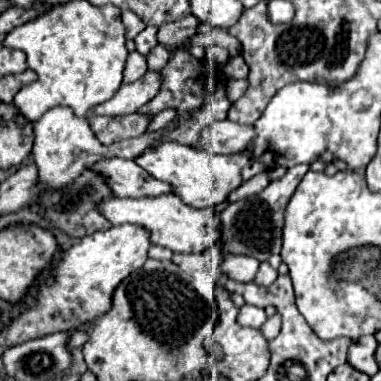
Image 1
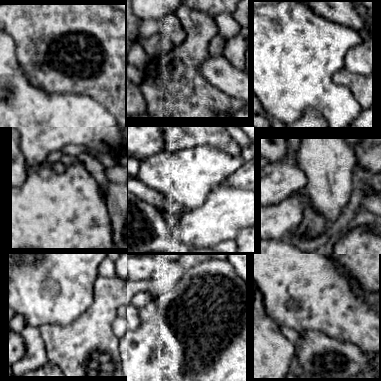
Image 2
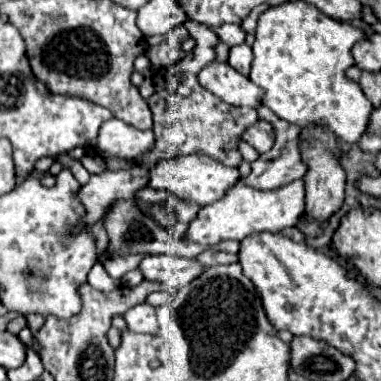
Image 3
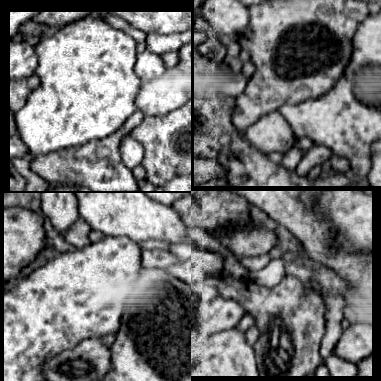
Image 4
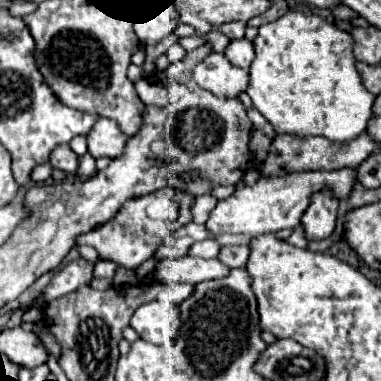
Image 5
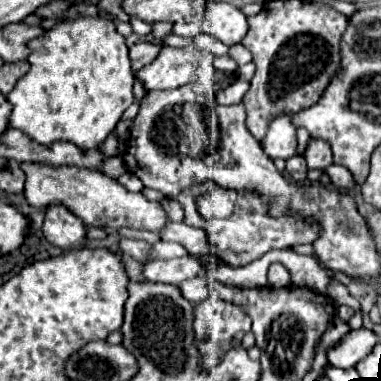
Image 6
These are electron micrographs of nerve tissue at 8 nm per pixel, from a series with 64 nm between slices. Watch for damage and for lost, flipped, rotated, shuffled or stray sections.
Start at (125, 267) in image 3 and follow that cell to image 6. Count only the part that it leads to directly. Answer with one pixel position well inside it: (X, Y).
(279, 278)

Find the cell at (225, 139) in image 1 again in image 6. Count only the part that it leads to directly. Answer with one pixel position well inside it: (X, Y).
(281, 143)

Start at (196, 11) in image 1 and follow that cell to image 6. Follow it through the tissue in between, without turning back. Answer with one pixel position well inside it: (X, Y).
(227, 23)

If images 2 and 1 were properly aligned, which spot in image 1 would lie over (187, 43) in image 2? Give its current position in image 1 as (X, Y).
(186, 54)

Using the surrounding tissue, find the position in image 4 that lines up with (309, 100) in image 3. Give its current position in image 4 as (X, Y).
(80, 112)

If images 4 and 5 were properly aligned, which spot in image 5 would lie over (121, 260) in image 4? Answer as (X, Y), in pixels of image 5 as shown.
(262, 258)

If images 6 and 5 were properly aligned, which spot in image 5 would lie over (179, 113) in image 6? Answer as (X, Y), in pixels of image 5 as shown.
(201, 113)

